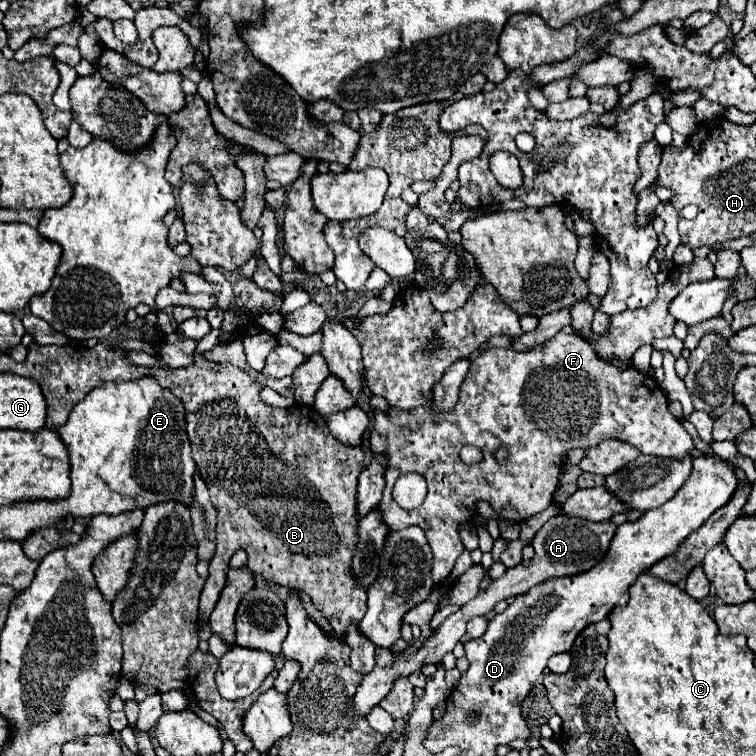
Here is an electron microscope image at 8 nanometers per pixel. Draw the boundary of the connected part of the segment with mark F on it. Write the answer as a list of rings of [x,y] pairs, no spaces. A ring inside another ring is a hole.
[[[558,332],[554,338],[550,338],[546,344],[542,344],[542,348],[534,348],[534,350],[530,350],[530,352],[514,352],[512,348],[490,348],[490,350],[486,350],[484,354],[480,354],[476,360],[472,360],[470,370],[468,370],[468,374],[466,374],[466,378],[464,378],[464,382],[462,382],[462,386],[460,386],[460,400],[458,400],[458,404],[456,404],[456,408],[454,408],[452,414],[432,414],[428,406],[420,406],[420,408],[408,410],[408,412],[390,408],[388,414],[374,410],[374,430],[372,430],[372,434],[370,434],[370,448],[372,448],[372,452],[384,452],[384,454],[388,454],[386,488],[384,488],[384,496],[382,496],[382,502],[380,502],[380,510],[382,510],[382,516],[384,516],[386,524],[390,526],[390,530],[408,528],[408,526],[420,526],[420,528],[426,532],[426,538],[428,538],[428,542],[430,542],[430,546],[432,546],[432,552],[434,552],[432,578],[434,578],[434,582],[438,584],[438,582],[442,582],[442,580],[448,578],[450,570],[454,568],[456,558],[458,558],[458,556],[462,554],[462,550],[464,550],[464,546],[462,546],[462,542],[460,542],[460,536],[458,536],[458,526],[460,526],[460,522],[466,522],[466,520],[472,518],[472,514],[476,514],[476,502],[478,502],[478,500],[486,500],[490,506],[498,506],[498,514],[500,514],[500,517],[504,520],[510,522],[524,522],[524,520],[528,520],[530,516],[534,516],[534,514],[546,510],[546,508],[554,502],[552,496],[554,496],[554,490],[556,490],[556,486],[558,486],[558,476],[560,476],[560,468],[562,468],[562,464],[560,464],[560,462],[562,462],[562,456],[564,456],[568,450],[572,450],[572,448],[584,448],[584,450],[588,450],[588,448],[600,444],[600,442],[606,440],[606,438],[624,440],[624,442],[636,446],[642,454],[652,454],[652,456],[660,456],[660,458],[672,458],[672,460],[692,458],[690,450],[696,448],[696,446],[694,446],[694,438],[692,438],[692,436],[686,432],[686,428],[668,412],[668,398],[666,398],[666,394],[662,392],[662,388],[658,386],[658,382],[656,382],[654,378],[650,378],[648,374],[638,372],[636,368],[616,368],[616,366],[612,366],[612,364],[606,364],[604,360],[600,360],[600,358],[596,356],[592,344],[590,344],[586,338],[582,338],[582,336],[574,334],[574,332],[570,332],[570,334]],[[464,444],[474,444],[474,446],[478,446],[478,448],[482,450],[482,454],[484,454],[484,460],[482,460],[480,464],[476,464],[476,466],[464,464],[464,462],[460,460],[460,448],[462,448]],[[498,446],[508,446],[508,452],[510,452],[508,458],[506,458],[506,462],[502,462],[502,464],[494,458],[494,450],[496,450]],[[408,472],[418,472],[418,474],[422,474],[422,476],[426,478],[426,482],[428,482],[428,496],[426,496],[424,504],[422,504],[420,508],[416,508],[416,510],[404,510],[404,508],[400,508],[400,506],[394,502],[394,498],[392,498],[394,482],[396,482],[402,474],[408,474]]]

